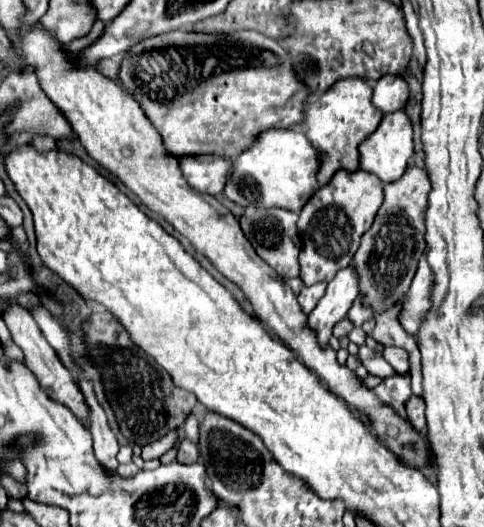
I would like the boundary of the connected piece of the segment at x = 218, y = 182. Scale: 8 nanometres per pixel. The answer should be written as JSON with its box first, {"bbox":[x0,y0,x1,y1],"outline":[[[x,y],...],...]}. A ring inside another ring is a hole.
{"bbox":[180,156,230,194],"outline":[[[182,156],[180,170],[190,186],[206,194],[220,194],[226,186],[230,160],[220,156]]]}

